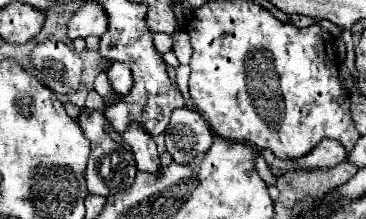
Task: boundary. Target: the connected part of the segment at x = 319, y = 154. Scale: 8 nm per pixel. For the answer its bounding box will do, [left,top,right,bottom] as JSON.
[268,140,346,172]

